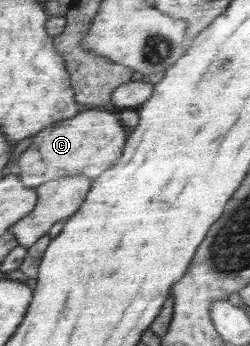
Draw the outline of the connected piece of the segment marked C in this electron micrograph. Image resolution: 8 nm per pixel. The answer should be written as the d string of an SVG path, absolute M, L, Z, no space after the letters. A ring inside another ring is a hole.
M106 107L85 108L75 117L36 133L30 146L18 158L20 174L16 176L23 181L24 186L34 188L66 176L88 176L96 180L122 156L126 138L128 134L118 122L116 113L106 112Z

